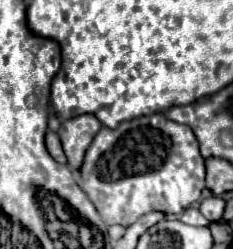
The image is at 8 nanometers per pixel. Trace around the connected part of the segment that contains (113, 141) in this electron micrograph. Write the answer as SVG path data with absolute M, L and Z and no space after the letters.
M156 112L156 114L138 116L138 118L120 122L118 128L114 130L102 126L86 150L84 162L78 168L78 176L80 176L82 192L96 206L98 214L102 216L106 224L130 226L146 212L158 210L164 214L180 214L180 210L184 210L184 202L186 202L186 208L194 204L200 198L200 192L204 190L206 168L204 168L204 158L200 156L200 150L196 146L196 136L192 134L192 130Z

